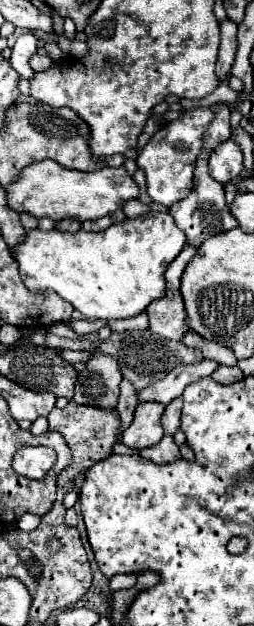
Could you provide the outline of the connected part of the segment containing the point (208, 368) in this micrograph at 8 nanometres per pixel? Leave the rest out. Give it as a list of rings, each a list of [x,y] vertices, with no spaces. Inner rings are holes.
[[[203,359],[203,361],[191,363],[191,365],[177,365],[171,373],[167,373],[167,377],[163,377],[163,379],[151,383],[147,389],[139,391],[137,397],[139,397],[139,401],[157,401],[161,405],[169,405],[175,397],[183,395],[183,389],[191,381],[211,375],[217,367],[219,367],[219,363],[211,361],[211,359]]]

